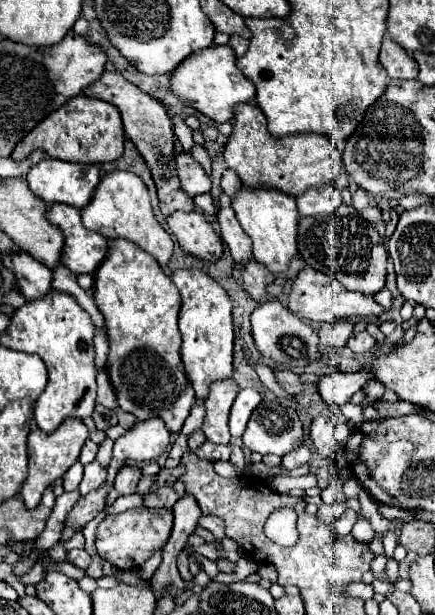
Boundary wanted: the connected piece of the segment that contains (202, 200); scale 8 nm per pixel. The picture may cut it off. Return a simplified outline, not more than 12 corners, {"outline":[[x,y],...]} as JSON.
{"outline":[[210,193],[197,195],[195,205],[212,216],[217,216]]}

